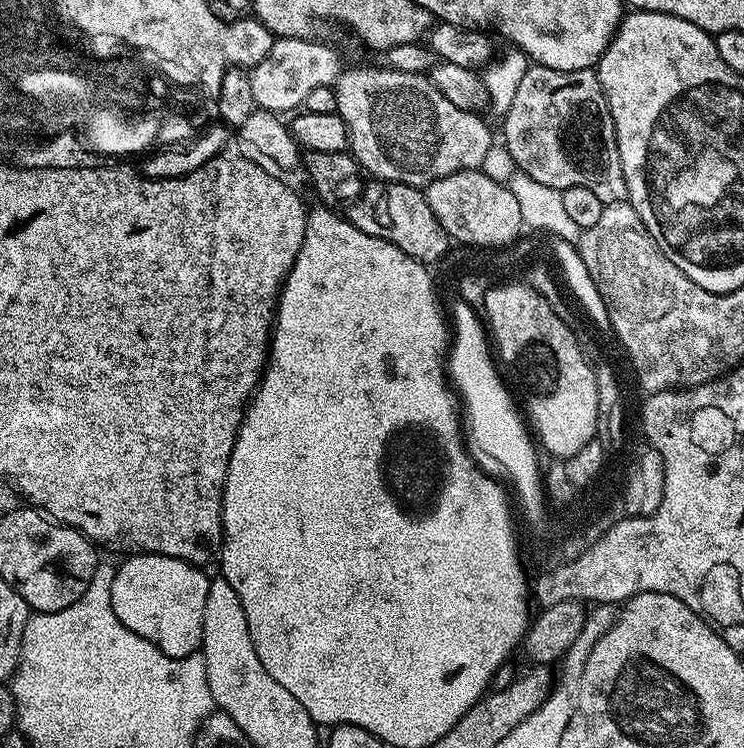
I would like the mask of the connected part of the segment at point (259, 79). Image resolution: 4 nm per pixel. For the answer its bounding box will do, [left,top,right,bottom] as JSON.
[250,36,344,114]

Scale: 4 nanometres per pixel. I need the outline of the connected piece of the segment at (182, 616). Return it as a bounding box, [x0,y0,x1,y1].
[111,553,210,657]

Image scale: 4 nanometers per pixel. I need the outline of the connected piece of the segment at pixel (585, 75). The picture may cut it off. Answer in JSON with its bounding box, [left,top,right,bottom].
[503,63,628,204]

